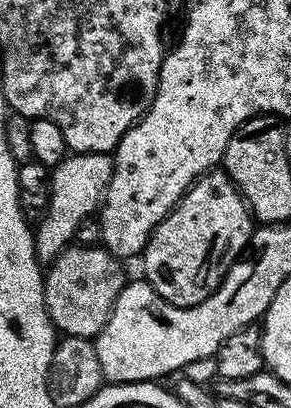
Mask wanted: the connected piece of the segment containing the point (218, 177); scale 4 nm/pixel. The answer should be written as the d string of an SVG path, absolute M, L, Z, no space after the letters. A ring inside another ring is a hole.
M215 169L207 171L187 189L178 204L170 210L156 225L152 237L146 242L146 249L140 256L145 282L160 293L172 305L177 307L191 307L204 301L222 283L222 278L230 272L230 266L238 262L240 256L247 250L250 236L256 230L255 220L250 208L247 207L242 192L239 191L225 170Z

